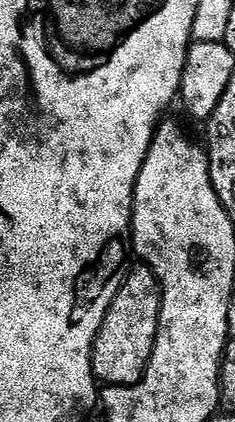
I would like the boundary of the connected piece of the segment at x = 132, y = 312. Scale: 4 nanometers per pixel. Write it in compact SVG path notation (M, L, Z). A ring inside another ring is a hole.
M137 266L141 267L124 276L121 291L99 329L97 340L93 342L93 377L105 385L131 387L141 382L153 356L153 346L157 344L163 294L161 280L152 267Z

